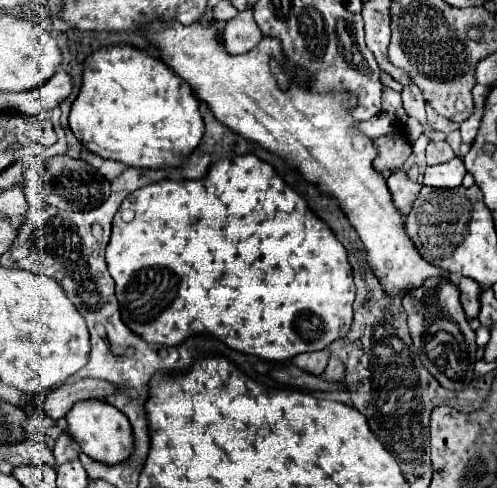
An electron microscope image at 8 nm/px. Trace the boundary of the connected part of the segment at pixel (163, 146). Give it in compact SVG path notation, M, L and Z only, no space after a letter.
M115 44L99 48L85 58L83 84L71 104L69 128L89 152L101 158L117 160L133 168L163 168L181 166L183 156L189 156L195 150L203 136L203 118L199 112L199 100L195 100L191 86L161 58L131 44Z

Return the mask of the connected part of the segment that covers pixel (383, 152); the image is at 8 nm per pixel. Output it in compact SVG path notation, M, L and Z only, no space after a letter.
M395 124L393 134L375 138L373 144L377 148L377 156L373 160L373 166L379 172L385 172L385 170L395 172L411 156L411 146L409 146L409 140L405 134L405 126L401 126L401 124Z

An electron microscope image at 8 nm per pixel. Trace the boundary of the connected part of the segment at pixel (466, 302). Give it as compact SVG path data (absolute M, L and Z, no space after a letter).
M461 278L459 290L461 290L461 304L465 308L467 318L475 318L479 314L479 290L481 290L481 286L475 280Z

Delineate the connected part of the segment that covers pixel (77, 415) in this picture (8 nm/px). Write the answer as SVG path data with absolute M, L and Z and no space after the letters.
M81 400L81 404L73 406L73 412L65 416L67 432L81 446L87 456L93 456L105 464L117 464L129 458L133 450L133 432L127 416L113 408L113 404L105 400Z

